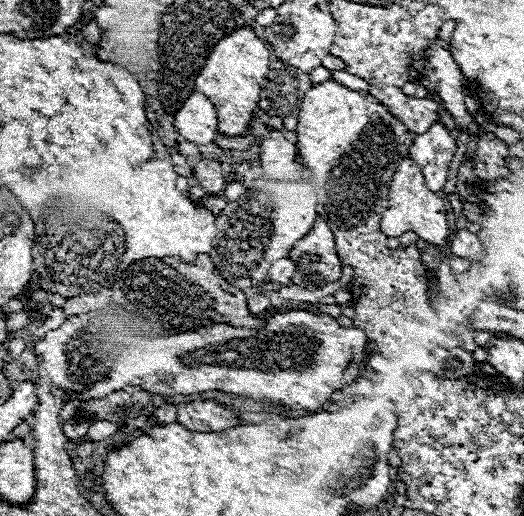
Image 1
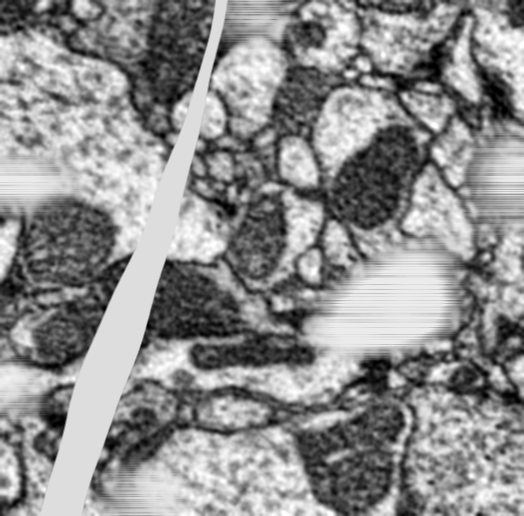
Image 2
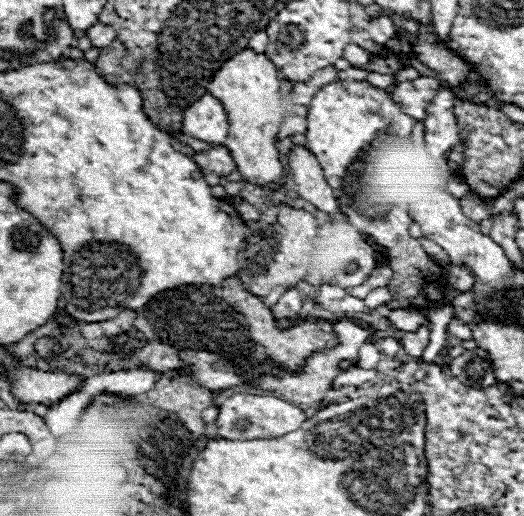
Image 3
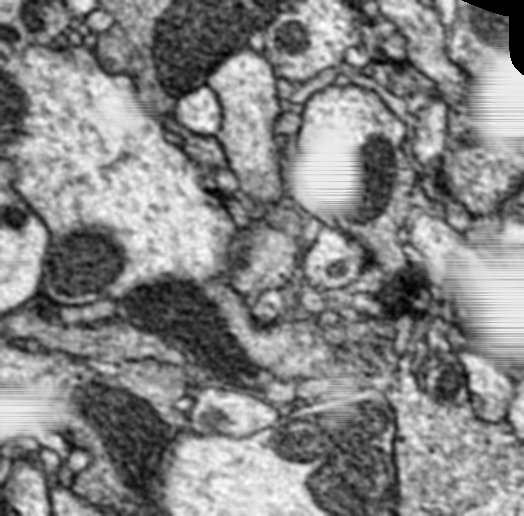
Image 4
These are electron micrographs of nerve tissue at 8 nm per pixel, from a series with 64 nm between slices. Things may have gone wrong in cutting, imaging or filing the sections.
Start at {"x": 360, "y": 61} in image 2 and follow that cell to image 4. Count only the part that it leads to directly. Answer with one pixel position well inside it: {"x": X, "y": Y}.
{"x": 358, "y": 57}

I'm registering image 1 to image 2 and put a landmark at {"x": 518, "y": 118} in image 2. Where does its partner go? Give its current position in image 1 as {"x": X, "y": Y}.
{"x": 497, "y": 119}

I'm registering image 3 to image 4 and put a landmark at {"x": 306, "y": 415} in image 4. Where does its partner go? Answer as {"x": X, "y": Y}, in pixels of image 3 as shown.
{"x": 335, "y": 414}

